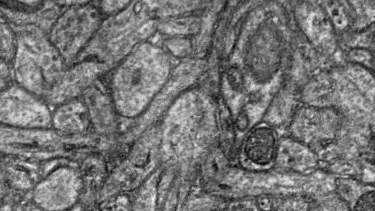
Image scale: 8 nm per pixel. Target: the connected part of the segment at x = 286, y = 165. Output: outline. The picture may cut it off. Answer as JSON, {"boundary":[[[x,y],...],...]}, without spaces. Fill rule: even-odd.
{"boundary":[[[291,135],[280,138],[275,158],[275,166],[278,170],[307,173],[317,167],[325,167],[319,163],[311,148]]]}

